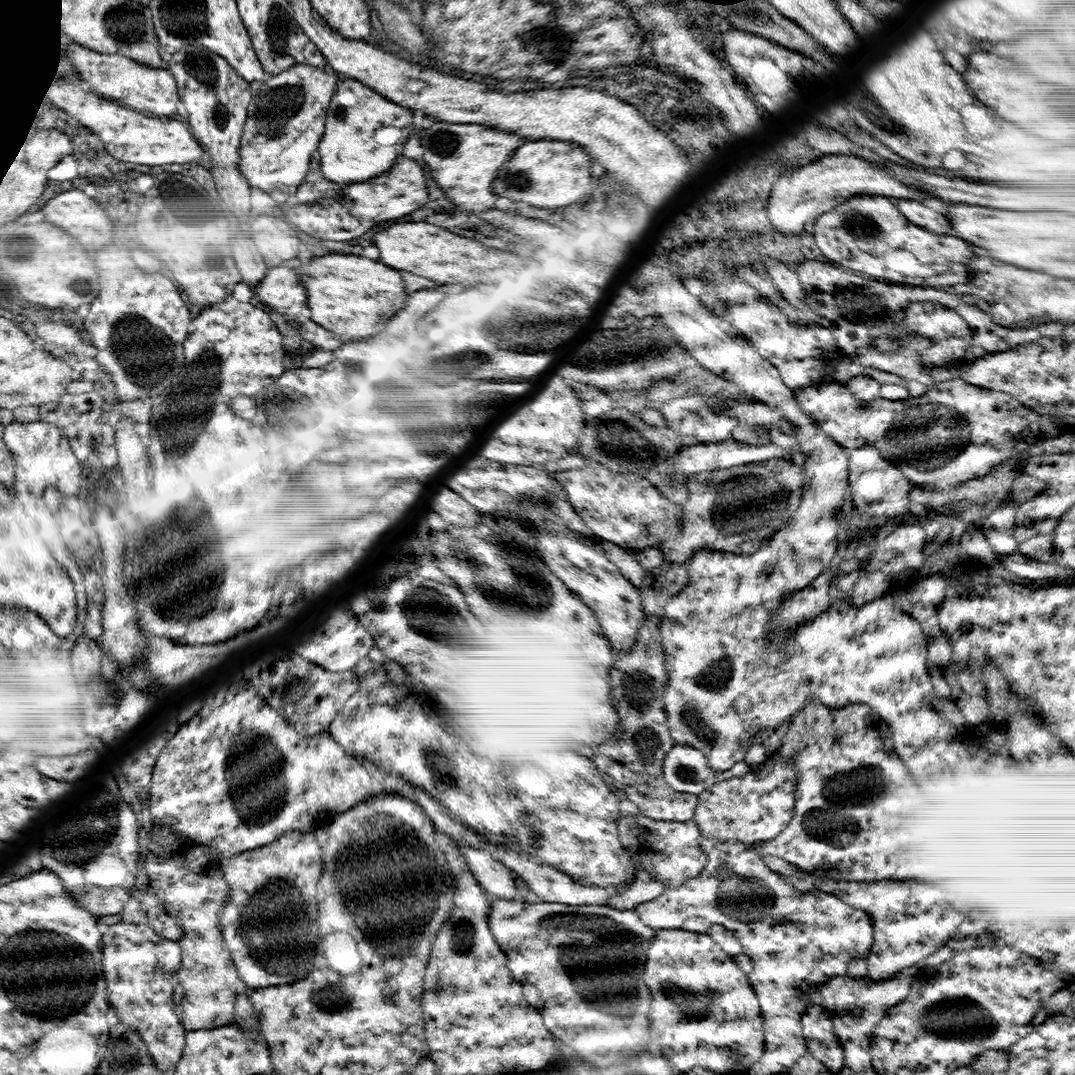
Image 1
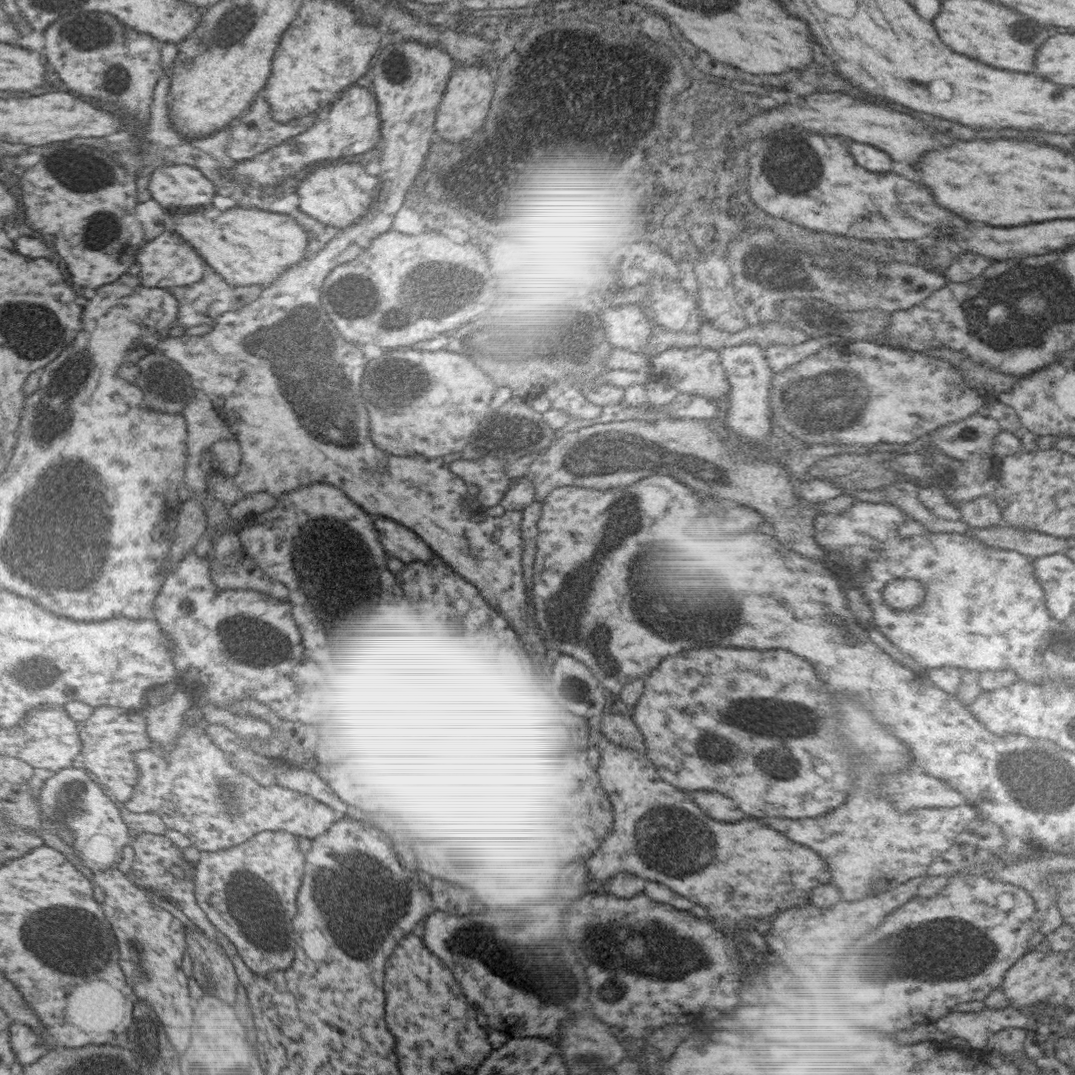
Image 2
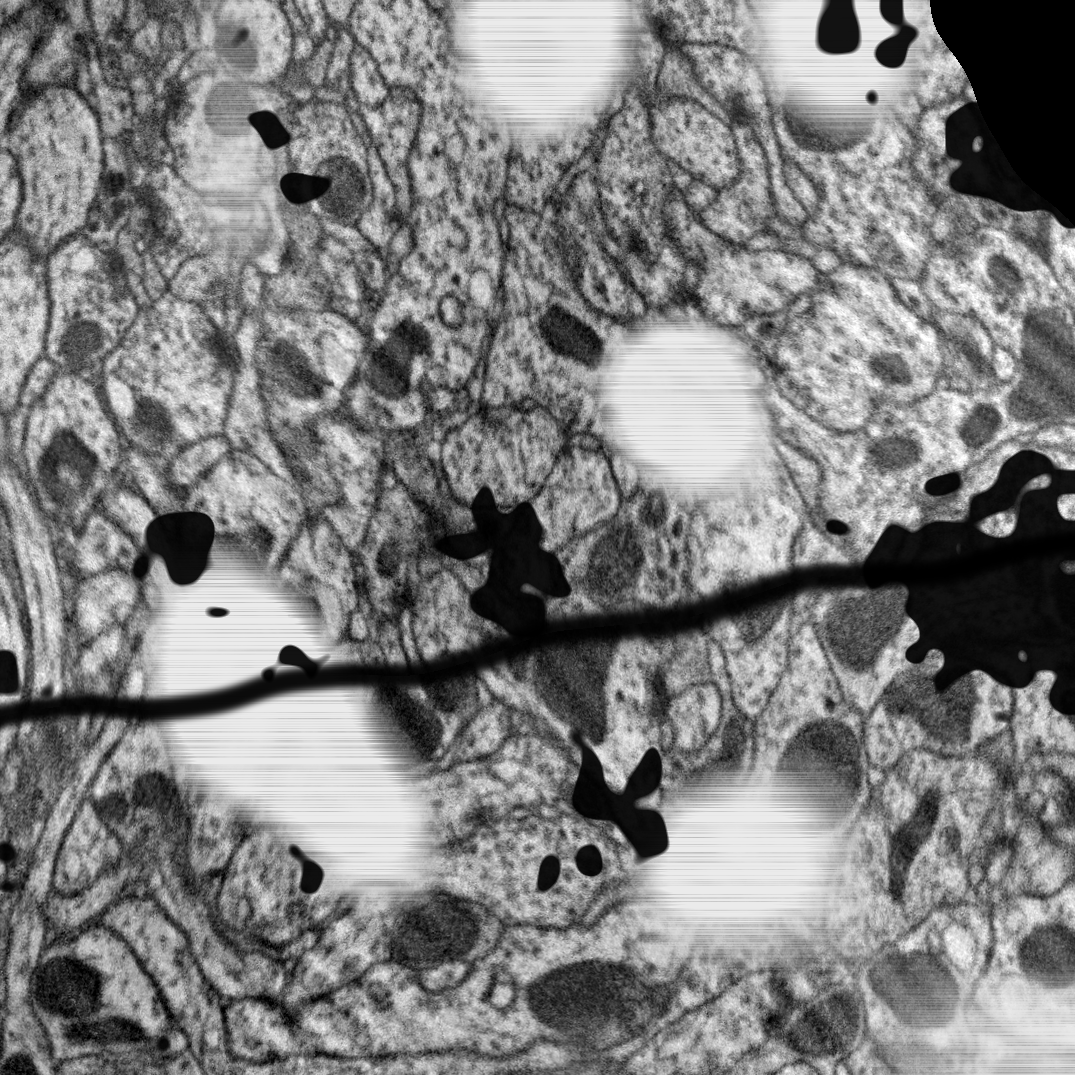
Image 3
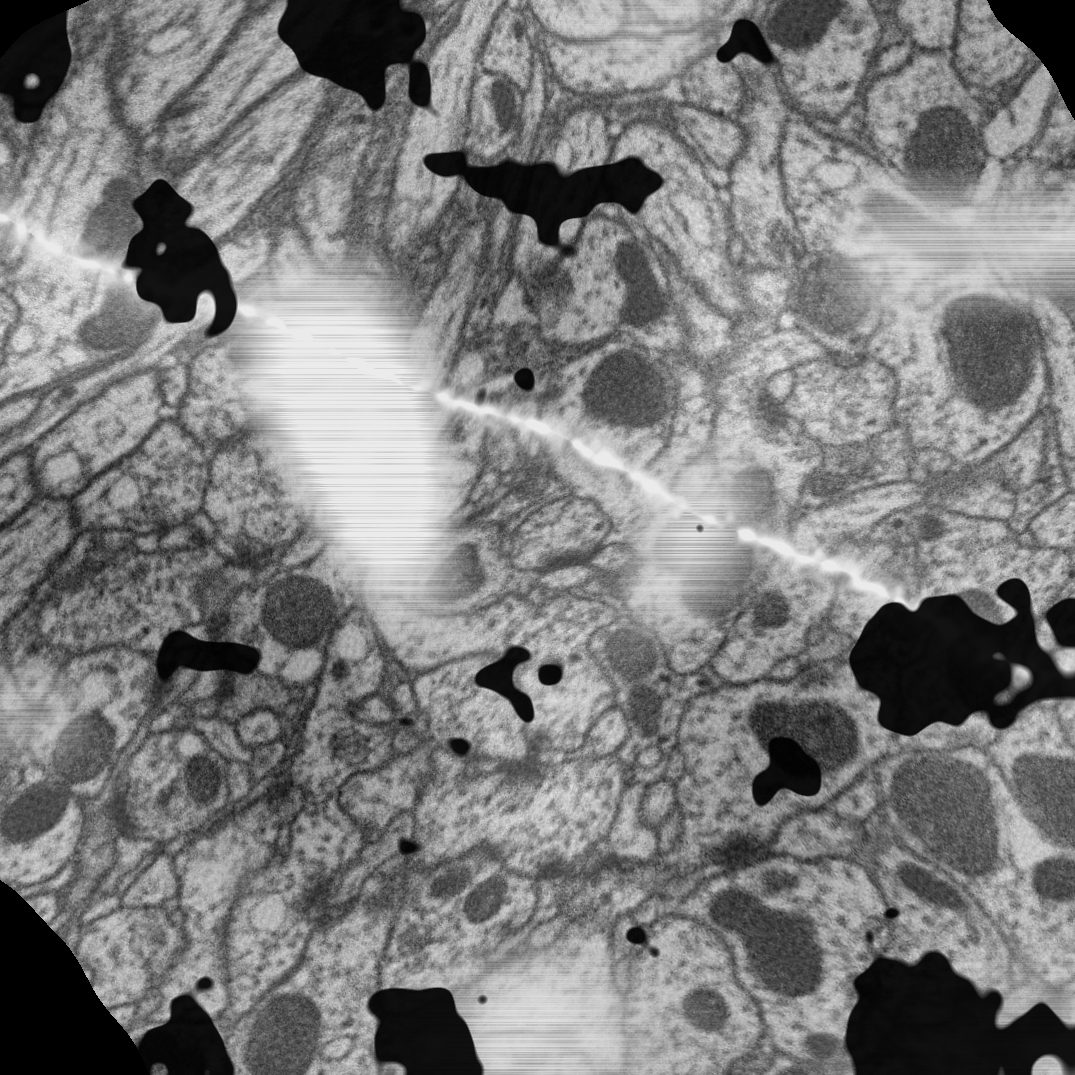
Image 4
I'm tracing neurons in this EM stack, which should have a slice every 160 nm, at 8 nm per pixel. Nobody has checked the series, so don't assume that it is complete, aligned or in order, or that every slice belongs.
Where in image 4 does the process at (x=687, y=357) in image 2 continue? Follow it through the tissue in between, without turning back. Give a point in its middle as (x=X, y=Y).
(x=286, y=628)

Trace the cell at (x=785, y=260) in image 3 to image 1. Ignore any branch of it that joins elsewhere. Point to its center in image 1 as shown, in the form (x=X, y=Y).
(x=795, y=941)

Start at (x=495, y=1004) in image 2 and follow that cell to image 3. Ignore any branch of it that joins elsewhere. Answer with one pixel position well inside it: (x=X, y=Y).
(x=1007, y=285)

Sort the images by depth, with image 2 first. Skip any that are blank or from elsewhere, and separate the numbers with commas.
2, 1, 4, 3

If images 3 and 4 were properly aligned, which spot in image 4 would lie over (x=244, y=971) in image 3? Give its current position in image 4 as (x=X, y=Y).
(x=676, y=125)

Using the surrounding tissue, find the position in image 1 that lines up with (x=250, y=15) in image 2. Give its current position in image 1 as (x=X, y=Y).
(x=312, y=76)

